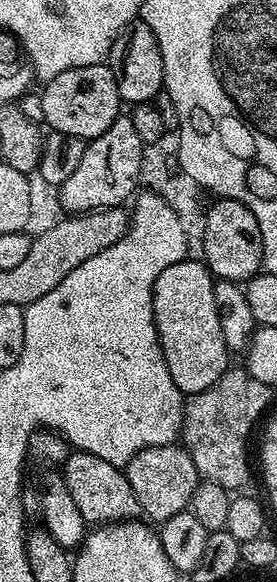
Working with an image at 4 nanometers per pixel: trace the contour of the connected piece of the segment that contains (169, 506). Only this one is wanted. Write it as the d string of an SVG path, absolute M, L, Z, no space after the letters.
M178 443L141 450L125 465L125 471L140 513L151 522L162 522L165 518L173 518L173 514L188 511L193 490L197 490L201 479L197 466L193 466L193 458Z

